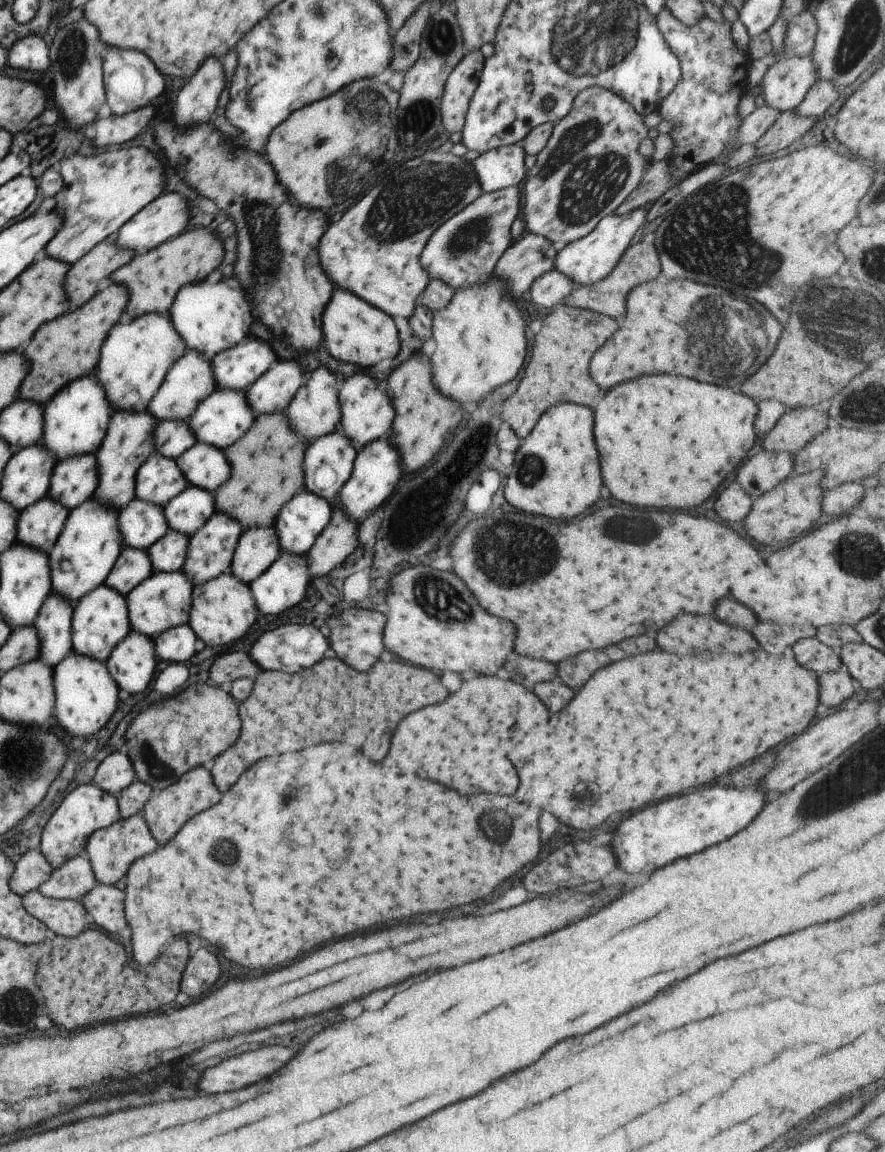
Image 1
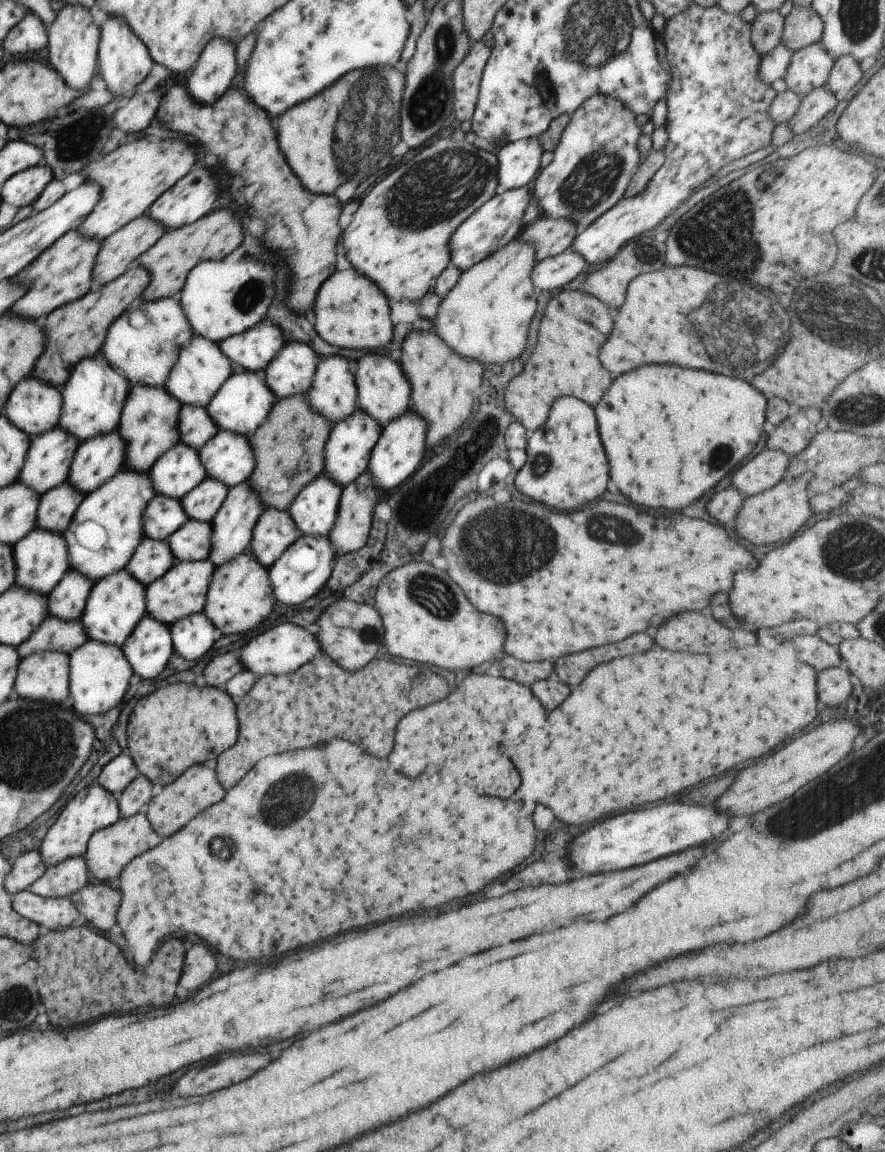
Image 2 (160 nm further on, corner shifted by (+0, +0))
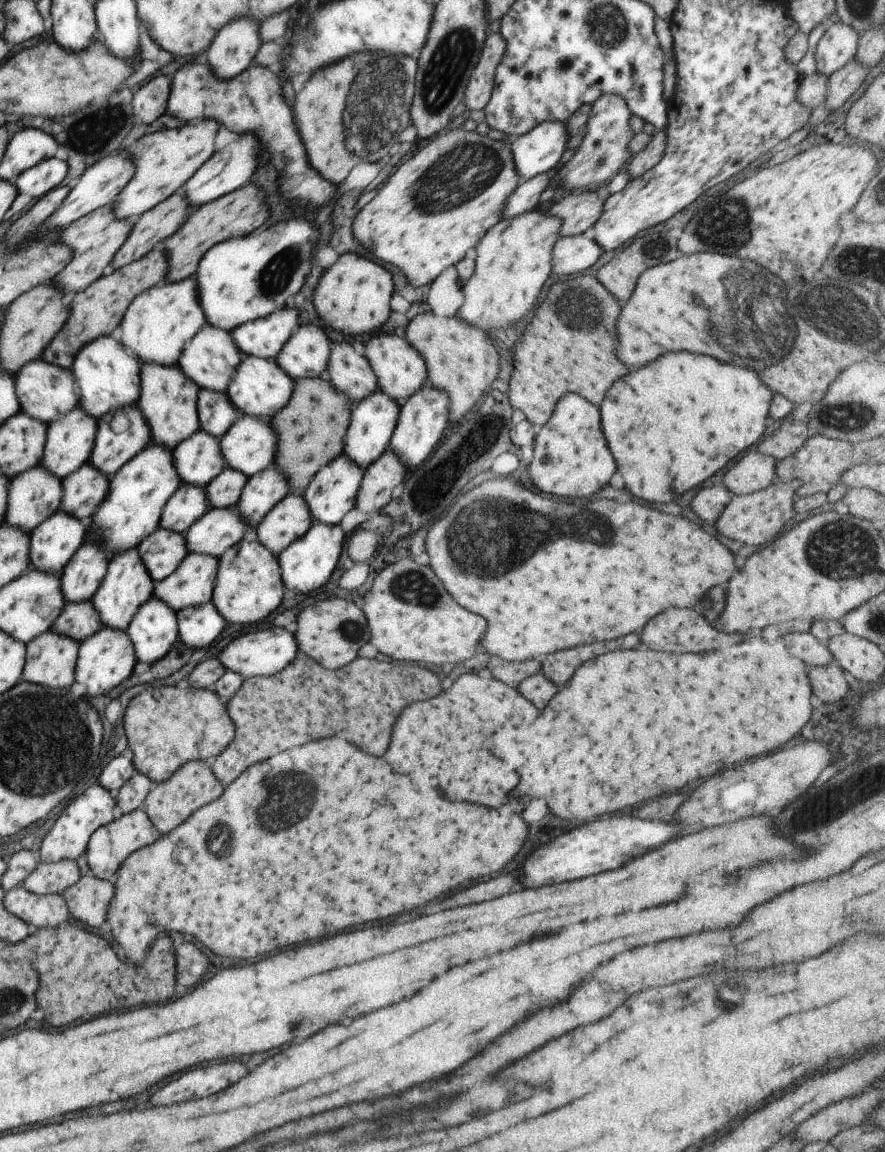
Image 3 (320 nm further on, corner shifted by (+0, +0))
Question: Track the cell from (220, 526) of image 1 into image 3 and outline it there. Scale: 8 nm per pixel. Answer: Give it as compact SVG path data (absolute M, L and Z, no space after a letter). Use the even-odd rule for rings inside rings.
M274 464L248 478L236 510L243 516L245 523L258 526L268 512L290 492L287 476Z

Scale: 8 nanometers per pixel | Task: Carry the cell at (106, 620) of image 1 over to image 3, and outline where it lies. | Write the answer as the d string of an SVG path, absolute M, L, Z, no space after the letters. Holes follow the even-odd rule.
M137 547L120 551L112 556L107 564L106 576L100 583L96 594L91 598L103 626L125 631L140 605L153 596L155 583Z

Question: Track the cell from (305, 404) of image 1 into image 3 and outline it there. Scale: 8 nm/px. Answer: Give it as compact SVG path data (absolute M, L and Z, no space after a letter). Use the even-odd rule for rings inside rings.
M340 342L331 350L325 376L336 390L351 398L352 404L356 405L379 388L372 365L364 355L356 353L354 346Z

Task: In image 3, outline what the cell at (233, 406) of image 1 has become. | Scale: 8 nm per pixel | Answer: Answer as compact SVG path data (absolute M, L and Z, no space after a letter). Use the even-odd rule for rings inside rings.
M252 355L243 357L236 369L234 378L228 385L226 394L231 403L238 407L240 414L257 416L262 420L271 420L280 409L288 404L296 381L281 369L276 360L258 358Z

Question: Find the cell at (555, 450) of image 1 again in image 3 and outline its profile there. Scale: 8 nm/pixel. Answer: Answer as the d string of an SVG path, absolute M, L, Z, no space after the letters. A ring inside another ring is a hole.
M566 394L556 403L550 420L537 429L530 478L536 488L554 496L590 496L606 486L616 470L614 458L606 448L600 410L578 394Z

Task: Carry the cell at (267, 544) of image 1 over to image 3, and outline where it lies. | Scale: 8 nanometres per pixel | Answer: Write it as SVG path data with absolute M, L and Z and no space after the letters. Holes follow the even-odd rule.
M290 492L256 526L257 540L278 556L313 523L303 495Z

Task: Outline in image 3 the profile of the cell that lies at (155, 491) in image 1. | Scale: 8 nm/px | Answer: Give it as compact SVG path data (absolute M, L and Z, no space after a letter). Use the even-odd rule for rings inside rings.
M198 429L173 450L175 467L181 481L204 488L227 466L221 440Z

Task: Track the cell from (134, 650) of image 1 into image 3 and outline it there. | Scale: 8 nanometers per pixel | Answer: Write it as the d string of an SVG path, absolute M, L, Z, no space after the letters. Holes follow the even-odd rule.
M150 597L134 613L128 628L125 630L134 645L138 662L153 662L163 659L179 636L177 612L158 597Z

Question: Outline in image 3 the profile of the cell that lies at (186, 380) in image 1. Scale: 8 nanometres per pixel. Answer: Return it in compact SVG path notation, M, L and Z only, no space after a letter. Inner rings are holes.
M206 324L196 336L190 340L178 359L177 366L187 374L200 388L216 392L226 392L228 385L236 374L236 369L242 362L243 354L234 342L230 332Z

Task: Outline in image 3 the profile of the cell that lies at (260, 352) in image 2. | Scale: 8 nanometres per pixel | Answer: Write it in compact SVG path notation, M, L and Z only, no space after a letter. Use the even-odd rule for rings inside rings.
M281 308L271 315L241 324L230 331L245 355L274 360L301 319L296 308Z

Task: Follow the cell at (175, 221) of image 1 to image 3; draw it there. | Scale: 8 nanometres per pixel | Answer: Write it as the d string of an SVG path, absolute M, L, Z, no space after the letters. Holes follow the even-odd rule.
M252 132L238 134L236 140L226 144L220 151L216 151L197 171L194 176L179 192L186 195L194 208L216 200L225 194L235 191L237 188L250 182L258 168L260 156L260 142Z

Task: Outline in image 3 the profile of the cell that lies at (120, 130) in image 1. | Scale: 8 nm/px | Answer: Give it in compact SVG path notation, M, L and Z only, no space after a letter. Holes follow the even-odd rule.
M165 75L150 77L136 90L132 99L133 112L144 124L153 124L167 113L171 83Z

